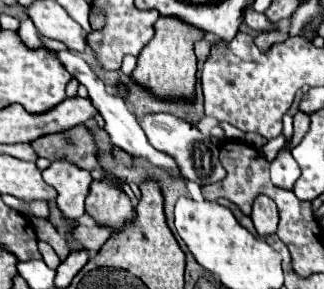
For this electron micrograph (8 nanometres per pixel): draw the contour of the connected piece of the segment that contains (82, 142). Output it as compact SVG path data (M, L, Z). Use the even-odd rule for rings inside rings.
M83 124L63 130L63 132L45 134L33 140L31 146L37 152L37 156L47 158L51 162L59 158L67 158L69 162L75 162L83 166L85 170L95 170L99 166L95 136Z

